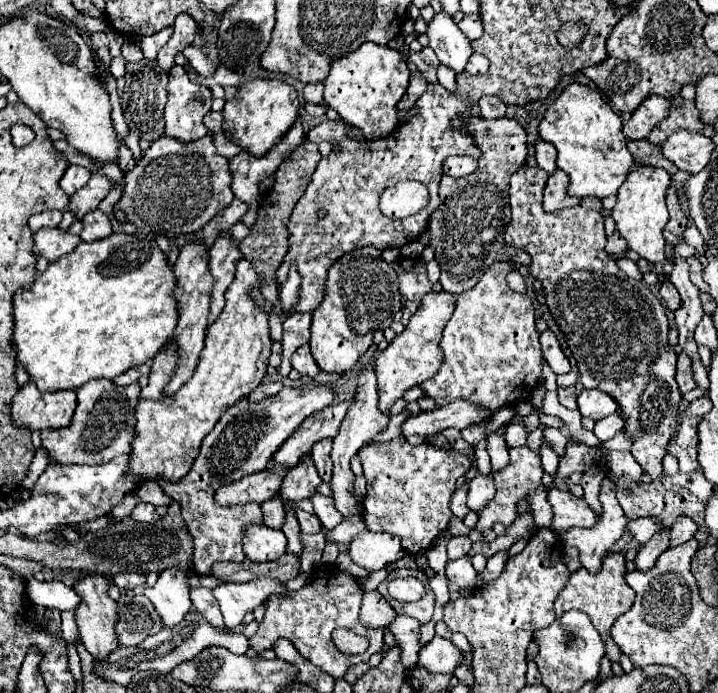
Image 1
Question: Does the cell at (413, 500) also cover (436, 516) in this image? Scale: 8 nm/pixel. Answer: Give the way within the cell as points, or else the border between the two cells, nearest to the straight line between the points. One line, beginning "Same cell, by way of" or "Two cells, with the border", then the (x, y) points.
Same cell, by way of (428, 501)

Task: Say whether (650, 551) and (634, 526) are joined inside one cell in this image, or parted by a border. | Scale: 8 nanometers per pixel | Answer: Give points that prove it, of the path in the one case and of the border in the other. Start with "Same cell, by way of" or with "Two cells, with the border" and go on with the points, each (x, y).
Two cells, with the border (641, 545), (646, 544), (646, 542), (649, 542), (655, 535), (658, 535), (661, 531), (664, 530)

